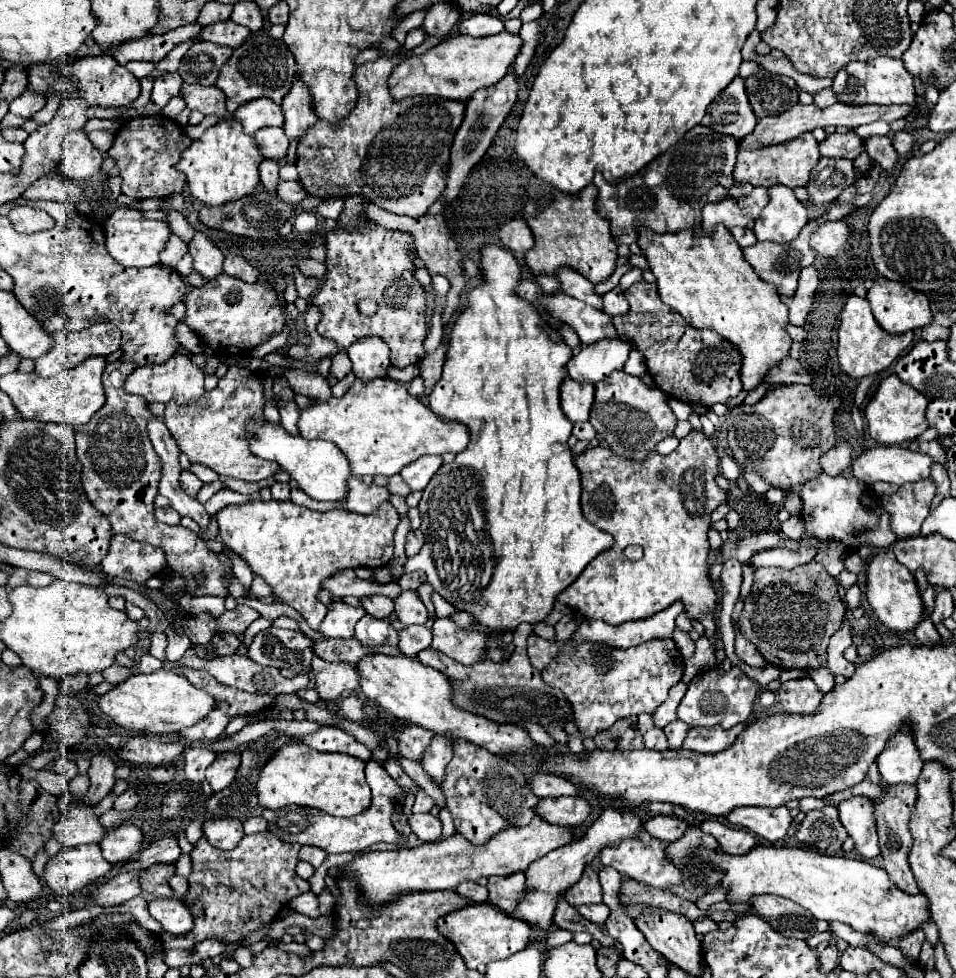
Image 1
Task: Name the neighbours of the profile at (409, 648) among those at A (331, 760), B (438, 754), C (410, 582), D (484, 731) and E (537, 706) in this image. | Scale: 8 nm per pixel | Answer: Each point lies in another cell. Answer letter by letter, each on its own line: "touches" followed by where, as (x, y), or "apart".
A: apart
B: apart
C: apart
D: touches (408, 656)
E: touches (421, 651)

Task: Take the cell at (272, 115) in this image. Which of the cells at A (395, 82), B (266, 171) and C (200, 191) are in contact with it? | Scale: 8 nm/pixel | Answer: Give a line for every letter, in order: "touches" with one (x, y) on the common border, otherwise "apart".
A: apart
B: apart
C: touches (242, 126)

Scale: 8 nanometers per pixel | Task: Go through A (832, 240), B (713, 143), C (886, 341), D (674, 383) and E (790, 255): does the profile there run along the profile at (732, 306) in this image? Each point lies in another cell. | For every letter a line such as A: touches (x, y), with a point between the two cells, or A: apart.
A: apart
B: touches (664, 232)
C: apart
D: touches (704, 328)
E: touches (757, 273)

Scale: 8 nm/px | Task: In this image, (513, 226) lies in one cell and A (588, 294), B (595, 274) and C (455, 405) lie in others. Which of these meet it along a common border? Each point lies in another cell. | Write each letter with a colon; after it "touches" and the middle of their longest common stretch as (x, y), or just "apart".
A: apart
B: touches (531, 234)
C: touches (508, 249)

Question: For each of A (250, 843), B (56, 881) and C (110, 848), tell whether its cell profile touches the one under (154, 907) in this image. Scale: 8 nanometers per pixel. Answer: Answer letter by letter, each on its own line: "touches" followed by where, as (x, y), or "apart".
A: touches (193, 921)
B: apart
C: apart

